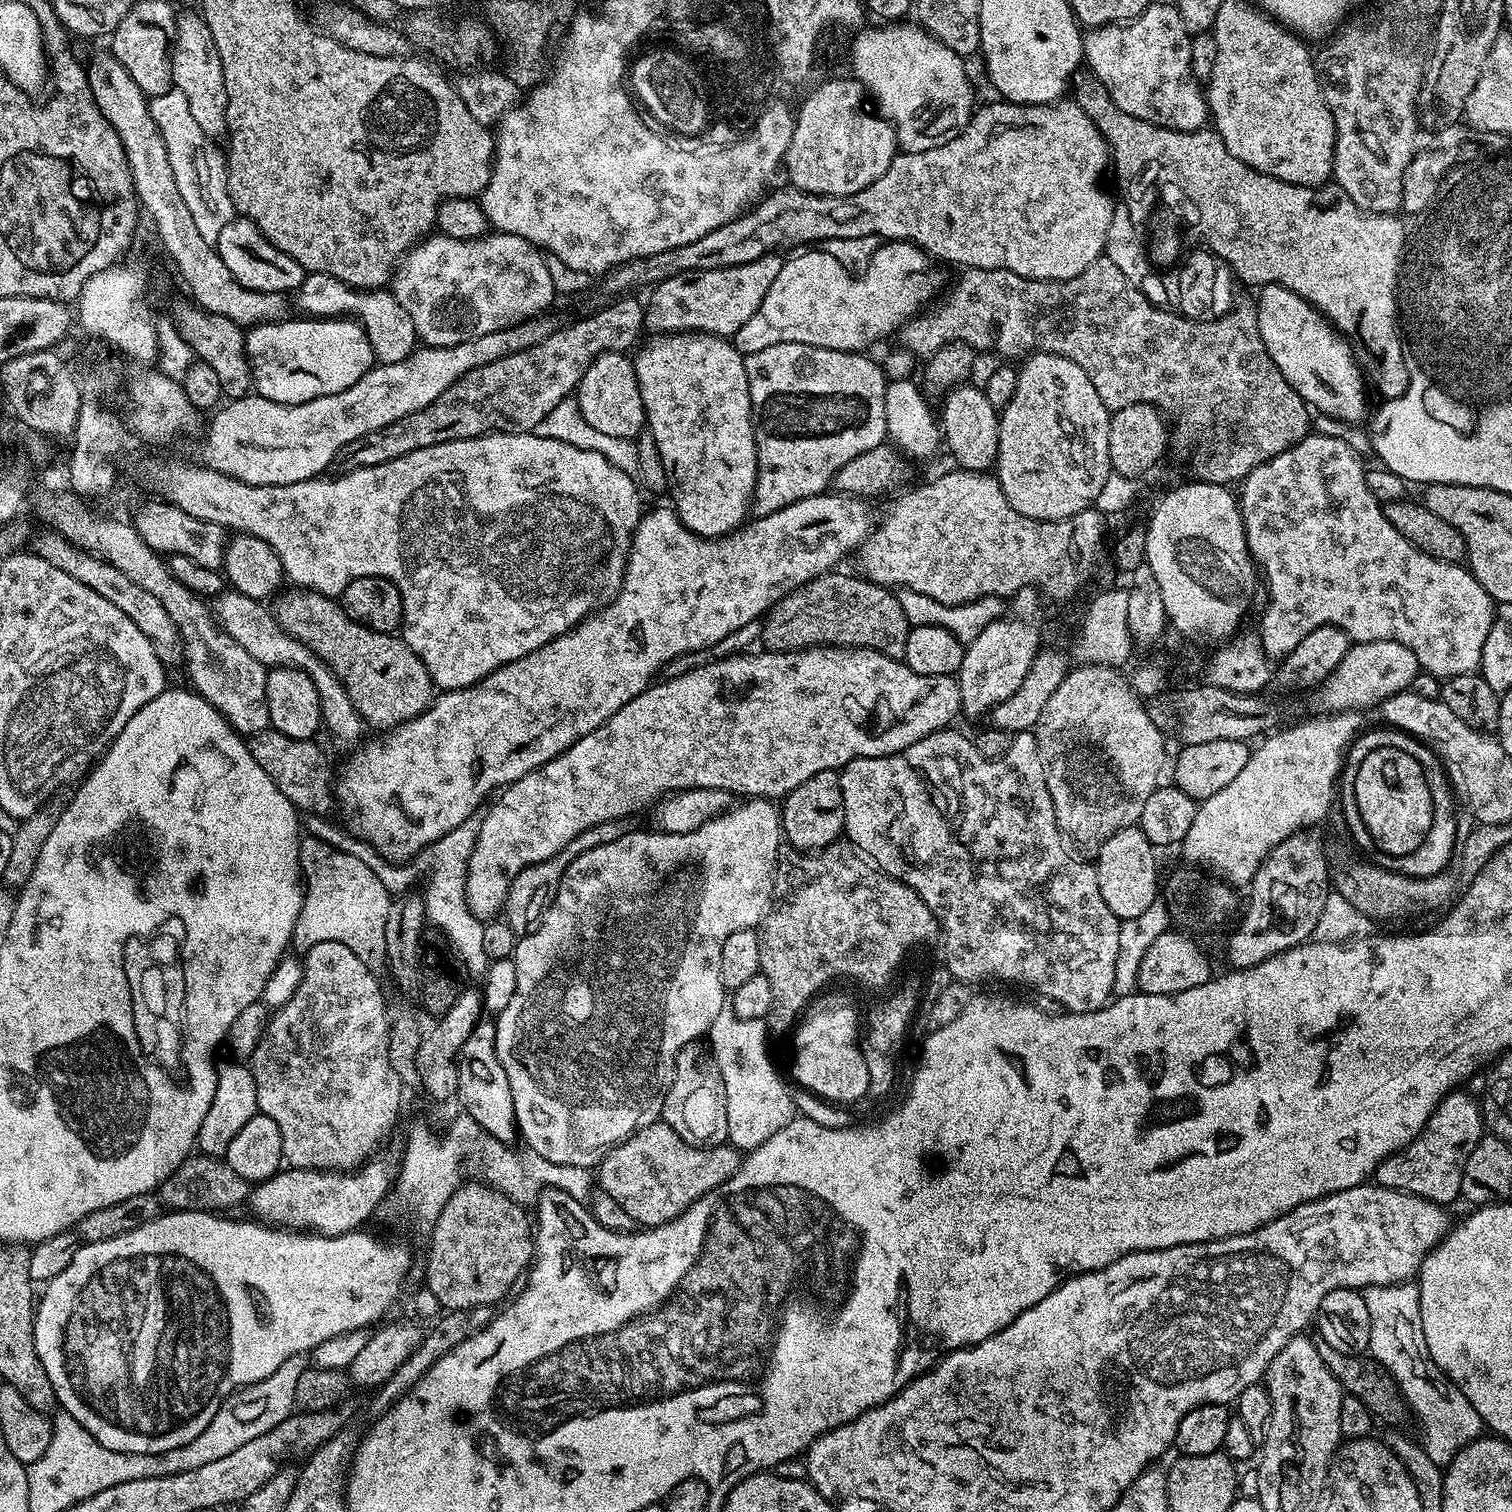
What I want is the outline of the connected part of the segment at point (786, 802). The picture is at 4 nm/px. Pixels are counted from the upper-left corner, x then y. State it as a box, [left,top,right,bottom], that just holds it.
[780,770,844,852]

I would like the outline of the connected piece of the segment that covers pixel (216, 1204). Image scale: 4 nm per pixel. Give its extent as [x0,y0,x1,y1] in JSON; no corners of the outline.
[158,1154,249,1214]

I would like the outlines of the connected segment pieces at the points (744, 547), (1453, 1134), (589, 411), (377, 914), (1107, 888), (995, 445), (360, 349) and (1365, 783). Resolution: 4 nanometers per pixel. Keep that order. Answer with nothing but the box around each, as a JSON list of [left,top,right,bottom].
[[334,494,874,862],[1375,1090,1486,1205],[574,352,645,441],[291,835,394,973],[1094,825,1160,922],[938,382,999,473],[244,318,374,404],[1354,748,1432,857]]

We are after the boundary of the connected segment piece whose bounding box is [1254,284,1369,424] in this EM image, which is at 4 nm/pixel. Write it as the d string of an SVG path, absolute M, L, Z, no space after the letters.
M1266 284L1259 289L1260 301L1254 304L1258 318L1258 330L1262 334L1262 342L1278 370L1282 370L1282 378L1290 382L1309 409L1321 412L1324 416L1333 416L1344 424L1356 424L1369 411L1364 401L1366 377L1359 364L1356 363L1351 347L1342 339L1339 332L1298 294L1286 290L1277 284Z

